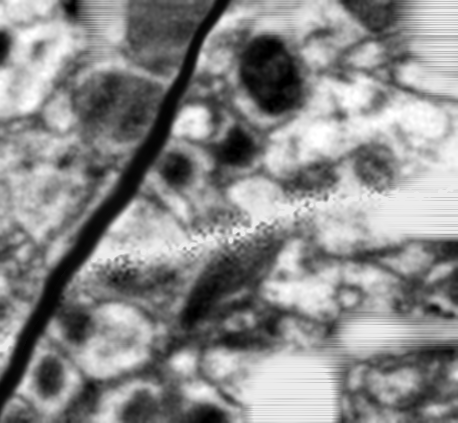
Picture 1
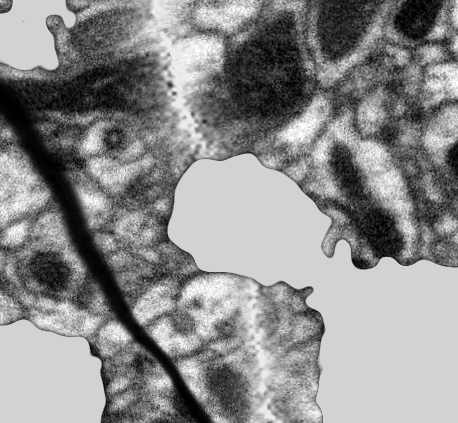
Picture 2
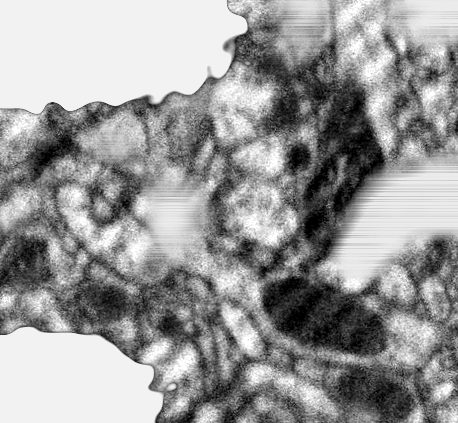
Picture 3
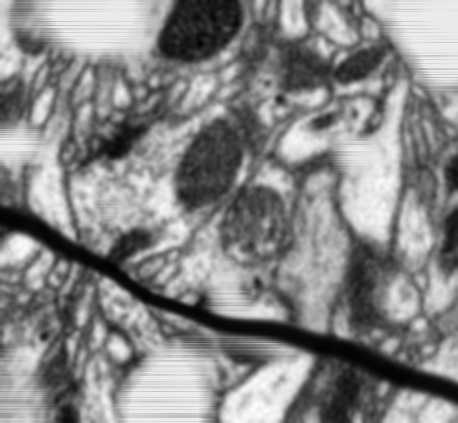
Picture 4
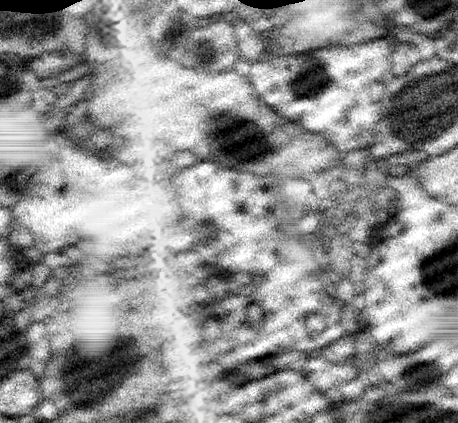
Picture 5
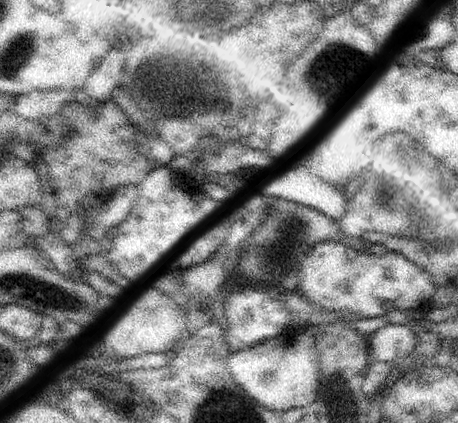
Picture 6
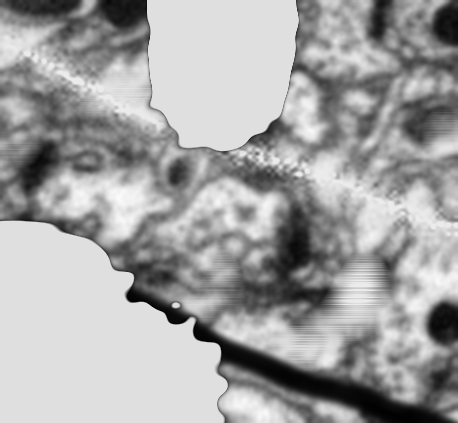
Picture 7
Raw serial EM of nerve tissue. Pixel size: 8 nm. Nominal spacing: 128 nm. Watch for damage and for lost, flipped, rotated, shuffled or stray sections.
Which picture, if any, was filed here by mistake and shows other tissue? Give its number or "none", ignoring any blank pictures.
4

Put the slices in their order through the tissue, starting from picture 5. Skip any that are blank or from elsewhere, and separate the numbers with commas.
5, 7, 3, 2, 6, 1

